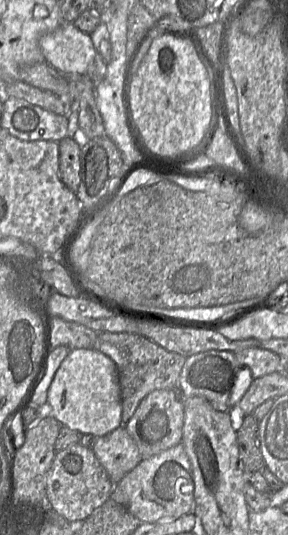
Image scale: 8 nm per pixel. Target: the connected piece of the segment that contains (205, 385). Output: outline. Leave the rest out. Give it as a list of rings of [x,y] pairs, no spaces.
[[[211,350],[185,359],[179,375],[178,392],[182,397],[201,397],[219,412],[236,407],[253,381],[250,370],[241,364],[234,353]]]

